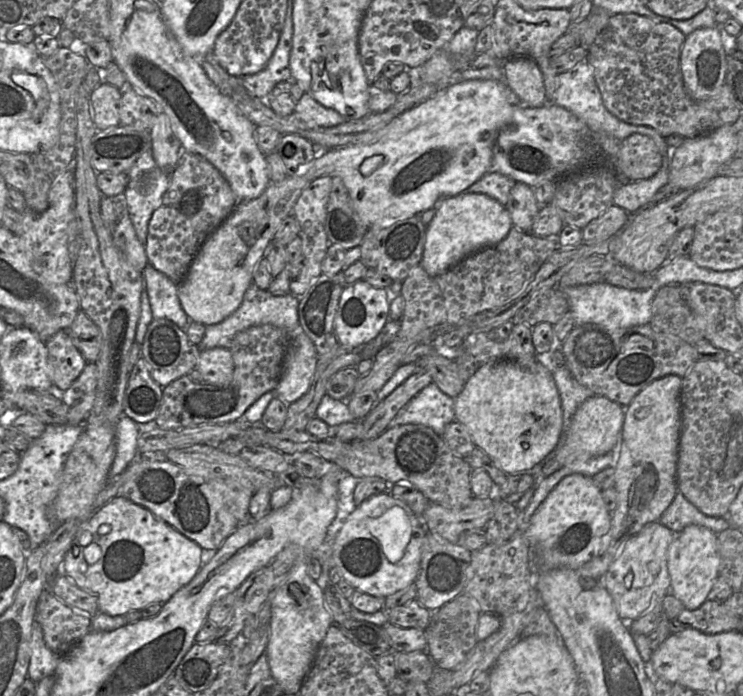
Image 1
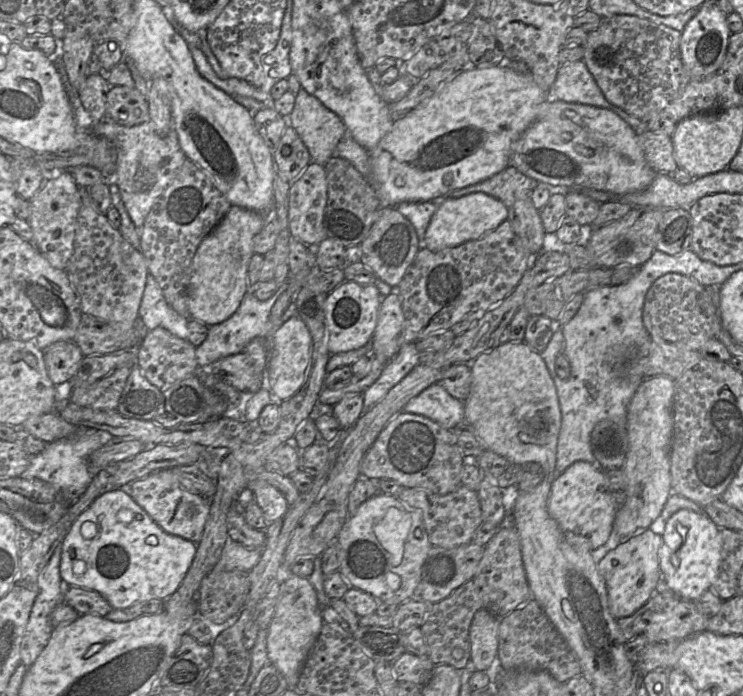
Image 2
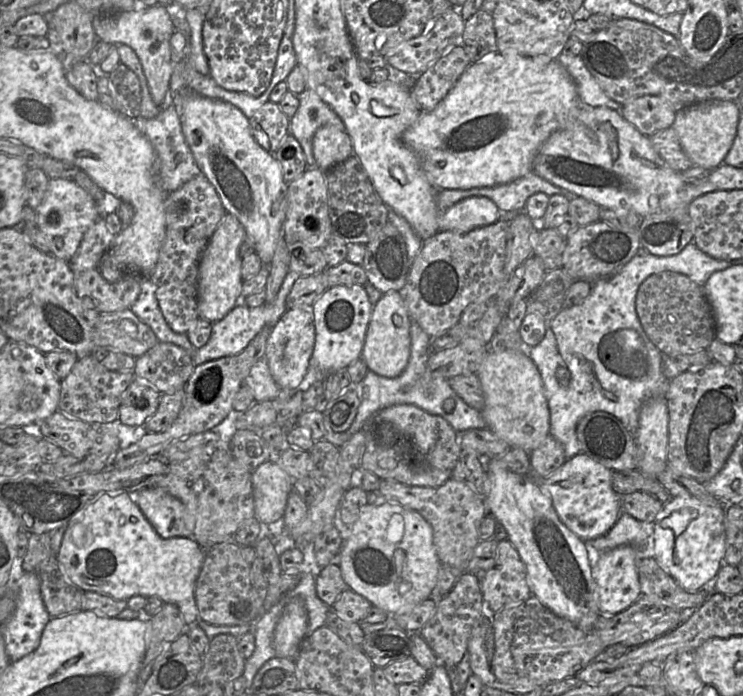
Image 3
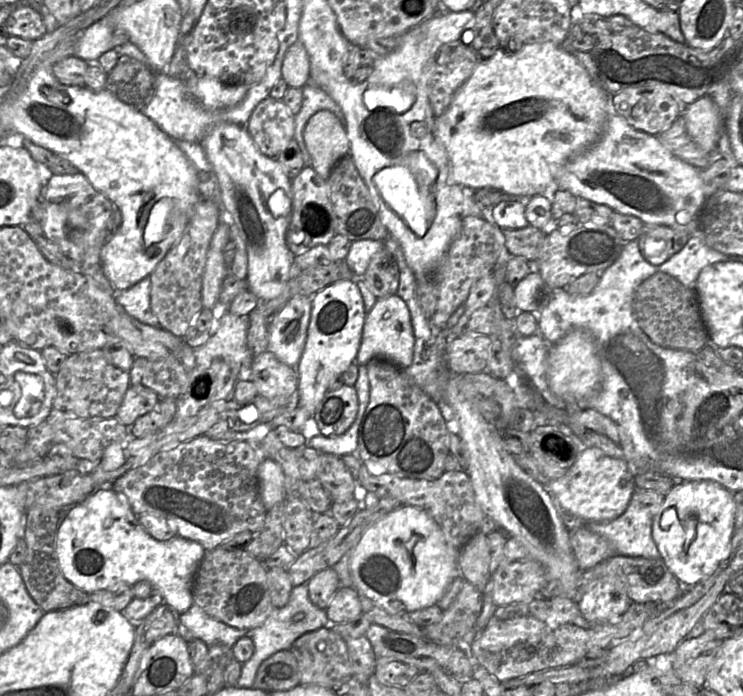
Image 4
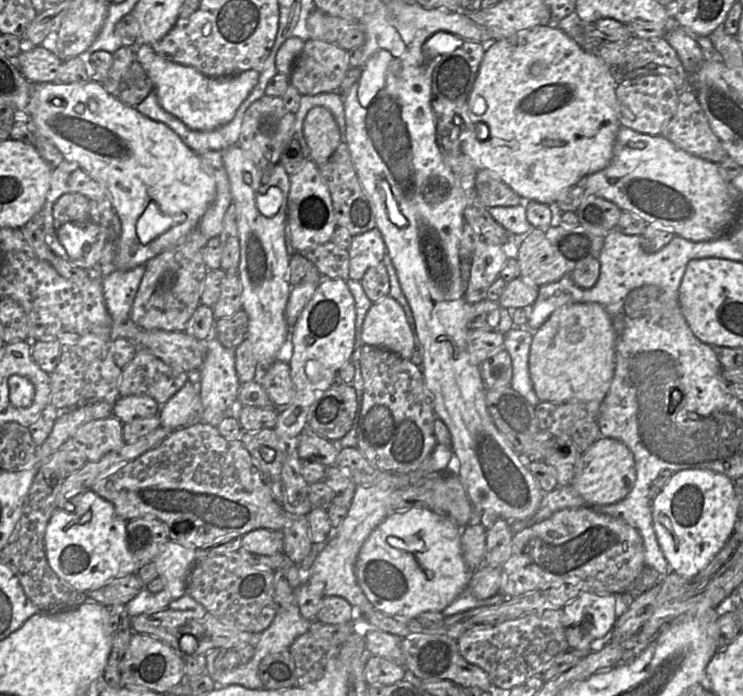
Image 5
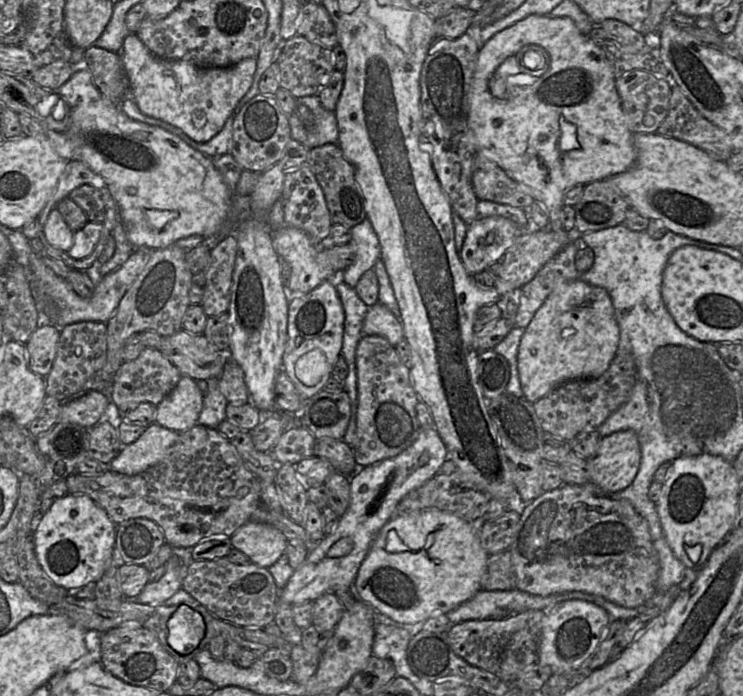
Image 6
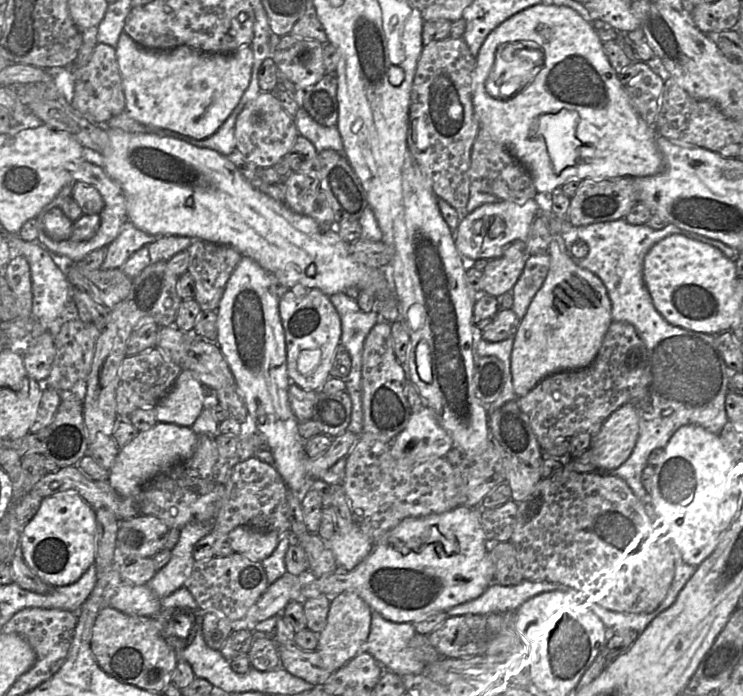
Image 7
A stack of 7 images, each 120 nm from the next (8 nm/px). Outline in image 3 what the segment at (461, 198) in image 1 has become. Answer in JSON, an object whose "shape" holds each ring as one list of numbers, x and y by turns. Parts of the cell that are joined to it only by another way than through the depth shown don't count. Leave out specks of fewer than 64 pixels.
{"shape":[[468,197,454,204,439,218,439,231,468,232,497,222,501,211,487,197]]}

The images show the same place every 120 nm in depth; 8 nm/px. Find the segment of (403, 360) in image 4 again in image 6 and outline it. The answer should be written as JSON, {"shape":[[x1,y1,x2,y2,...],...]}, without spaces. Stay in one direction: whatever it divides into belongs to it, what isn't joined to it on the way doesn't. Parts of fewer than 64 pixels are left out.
{"shape":[[381,303,370,307,364,320,363,335,384,337,394,347,405,339,402,322]]}

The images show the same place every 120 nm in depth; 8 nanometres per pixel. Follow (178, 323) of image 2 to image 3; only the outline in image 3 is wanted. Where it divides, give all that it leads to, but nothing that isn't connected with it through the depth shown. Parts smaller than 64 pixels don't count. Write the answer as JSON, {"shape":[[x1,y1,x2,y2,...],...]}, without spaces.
{"shape":[[149,278,142,280,140,294,130,310,153,330,158,341,170,342,182,347,194,361,196,348,191,344,186,333,177,333,170,328,159,307,156,286]]}

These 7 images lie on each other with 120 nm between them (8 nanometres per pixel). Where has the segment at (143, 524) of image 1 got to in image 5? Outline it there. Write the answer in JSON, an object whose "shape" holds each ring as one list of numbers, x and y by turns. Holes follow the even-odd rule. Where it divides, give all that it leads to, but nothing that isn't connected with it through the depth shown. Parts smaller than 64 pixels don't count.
{"shape":[[92,490,78,494,71,503,73,511,57,508,52,514,45,532,45,551,49,565,57,576,70,587,80,591,92,591,115,578,137,573,146,563,141,562,128,548,127,521,119,517,114,505],[169,540,152,561,173,600,187,593,187,577,196,562,195,549]]}

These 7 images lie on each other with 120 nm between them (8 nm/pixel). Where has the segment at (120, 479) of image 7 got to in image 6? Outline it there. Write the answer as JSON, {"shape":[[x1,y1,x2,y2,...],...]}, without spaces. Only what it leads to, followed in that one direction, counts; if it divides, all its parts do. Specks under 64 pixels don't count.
{"shape":[[152,423,135,442,123,446,110,462,109,469,126,475,138,474,158,463,178,435,178,432]]}

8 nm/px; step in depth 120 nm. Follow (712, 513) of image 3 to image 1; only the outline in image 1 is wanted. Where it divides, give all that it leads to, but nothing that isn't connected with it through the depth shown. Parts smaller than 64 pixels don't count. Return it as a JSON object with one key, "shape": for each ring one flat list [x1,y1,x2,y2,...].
{"shape":[[688,525,676,533,667,552,670,592,689,610,698,609,706,600,720,571,717,534,699,525]]}

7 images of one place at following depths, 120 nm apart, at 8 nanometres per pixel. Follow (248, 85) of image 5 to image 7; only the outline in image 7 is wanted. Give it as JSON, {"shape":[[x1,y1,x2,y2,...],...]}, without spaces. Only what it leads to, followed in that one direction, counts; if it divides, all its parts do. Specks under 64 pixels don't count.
{"shape":[[125,32,115,52,129,117,196,140,213,135,229,117,249,85,253,66,253,51,247,45,232,53,204,53,186,45,155,51,140,46]]}

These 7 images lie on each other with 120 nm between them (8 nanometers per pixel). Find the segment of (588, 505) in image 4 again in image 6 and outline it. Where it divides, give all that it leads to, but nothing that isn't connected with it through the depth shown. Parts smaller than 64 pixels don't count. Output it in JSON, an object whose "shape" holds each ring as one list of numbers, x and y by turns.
{"shape":[[631,430,614,432,600,439,595,453,587,459,590,483,611,494,627,488,634,480,641,460,637,435]]}

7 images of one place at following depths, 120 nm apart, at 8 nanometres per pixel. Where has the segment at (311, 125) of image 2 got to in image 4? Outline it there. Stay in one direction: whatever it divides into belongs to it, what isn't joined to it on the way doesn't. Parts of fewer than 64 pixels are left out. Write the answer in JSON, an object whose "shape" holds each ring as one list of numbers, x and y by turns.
{"shape":[[307,84,302,88,302,105,294,116,293,139,297,142,303,157,305,166,311,166,311,157,304,143,303,132,310,117,320,110,331,111,346,129,346,120,340,106,324,90,316,85]]}

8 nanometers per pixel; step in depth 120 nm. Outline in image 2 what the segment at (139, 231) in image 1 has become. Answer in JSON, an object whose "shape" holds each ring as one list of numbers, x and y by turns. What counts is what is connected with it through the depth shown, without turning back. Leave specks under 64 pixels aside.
{"shape":[[109,120,92,122,89,130,99,137,108,139,116,148,116,169,113,174,106,175,106,184,116,183,127,213,135,227,142,230,153,205,187,160,180,147,177,132,173,129,167,135,160,135,152,121,135,126,123,126]]}

